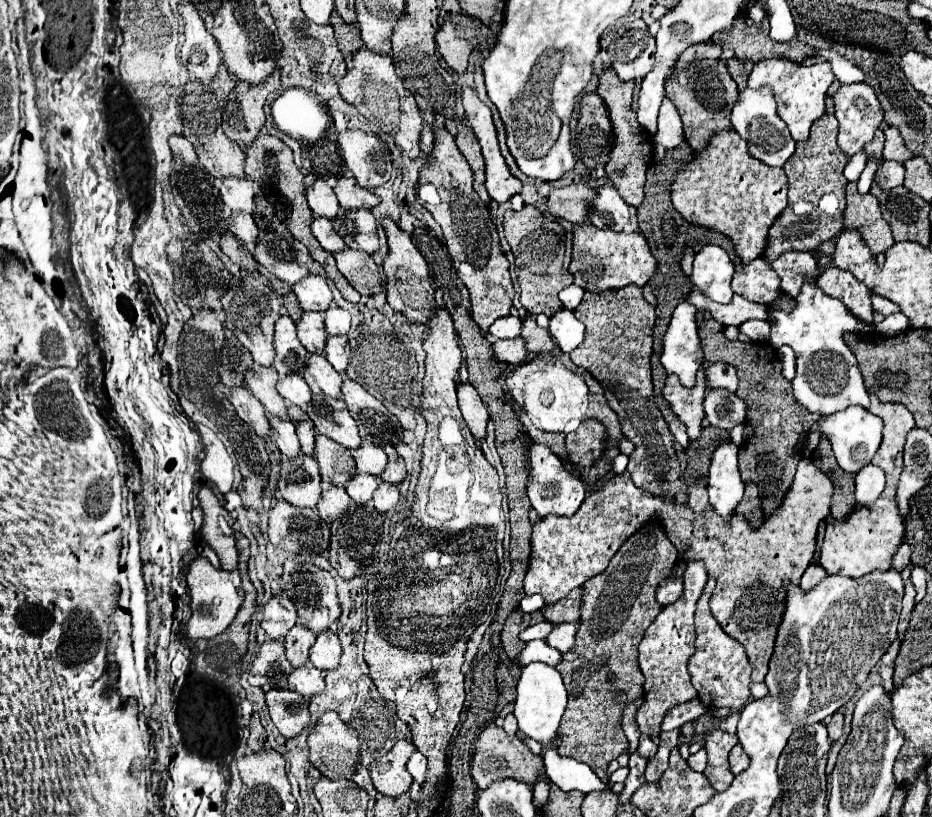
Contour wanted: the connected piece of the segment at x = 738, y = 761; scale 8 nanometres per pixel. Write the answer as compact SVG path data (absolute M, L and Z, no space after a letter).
M740 744L734 746L732 752L730 752L730 770L732 770L732 774L736 776L736 774L744 772L748 768L748 764L750 764L750 758L744 754L742 746Z

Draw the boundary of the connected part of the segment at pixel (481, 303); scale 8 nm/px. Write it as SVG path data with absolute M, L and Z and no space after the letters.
M448 130L436 132L434 150L430 152L424 168L420 170L416 196L418 196L418 202L440 224L448 254L452 256L452 262L454 262L454 270L460 276L460 280L466 284L466 288L470 290L472 318L486 334L490 322L510 314L514 286L508 272L508 260L504 252L500 250L496 226L490 220L488 206L484 206L484 202L476 196L472 188L472 180L474 180L472 170L466 158L460 154L454 142L454 136Z

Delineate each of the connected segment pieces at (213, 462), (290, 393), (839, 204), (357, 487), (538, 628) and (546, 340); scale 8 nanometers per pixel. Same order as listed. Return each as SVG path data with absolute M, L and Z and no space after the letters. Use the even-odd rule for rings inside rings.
M196 424L196 430L202 436L204 442L204 460L200 464L202 474L216 484L216 488L226 494L232 488L232 478L234 478L234 464L224 448L224 444L220 442L220 438L206 428L204 424Z
M288 374L288 376L280 378L278 384L276 384L276 390L278 390L278 394L280 394L286 402L296 404L296 406L302 406L302 408L304 408L304 406L310 402L310 398L312 398L312 392L308 390L308 384L306 384L304 378L298 376L298 374Z
M824 114L812 124L810 138L796 146L796 154L784 164L784 172L788 176L788 206L780 214L780 218L772 224L768 246L764 250L764 258L768 262L776 260L786 250L800 252L816 252L818 244L824 240L832 240L844 229L843 214L846 207L846 186L842 170L848 162L846 154L840 150L838 142L838 120L836 116ZM794 202L798 202L798 212L794 212Z
M356 474L346 484L346 492L354 502L366 504L366 502L370 502L372 492L376 490L376 484L378 484L378 480L372 474Z
M540 622L540 624L534 624L534 626L528 626L522 634L520 634L520 640L522 642L530 642L530 640L536 640L536 638L546 638L548 636L548 630L552 630L554 624L550 622Z
M528 316L522 320L522 332L520 332L520 338L526 340L526 350L530 354L540 354L540 350L550 350L552 356L560 358L562 356L562 350L552 342L550 334L546 328L540 328L536 324L536 318L534 316Z

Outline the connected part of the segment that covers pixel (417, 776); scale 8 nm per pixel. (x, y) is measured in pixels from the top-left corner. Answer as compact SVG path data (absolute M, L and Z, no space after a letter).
M416 752L416 754L412 754L412 760L408 762L408 770L410 770L414 782L424 782L424 764L420 758L422 756Z

